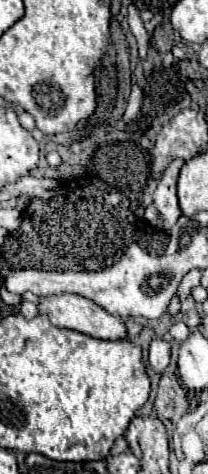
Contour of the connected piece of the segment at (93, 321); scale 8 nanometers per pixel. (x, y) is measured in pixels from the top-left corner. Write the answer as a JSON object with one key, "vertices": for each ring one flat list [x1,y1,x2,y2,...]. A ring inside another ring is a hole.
{"vertices":[[77,294,43,296,39,302,39,312,47,314,51,324,57,328,77,330,99,340,127,338,127,328,117,316]]}

